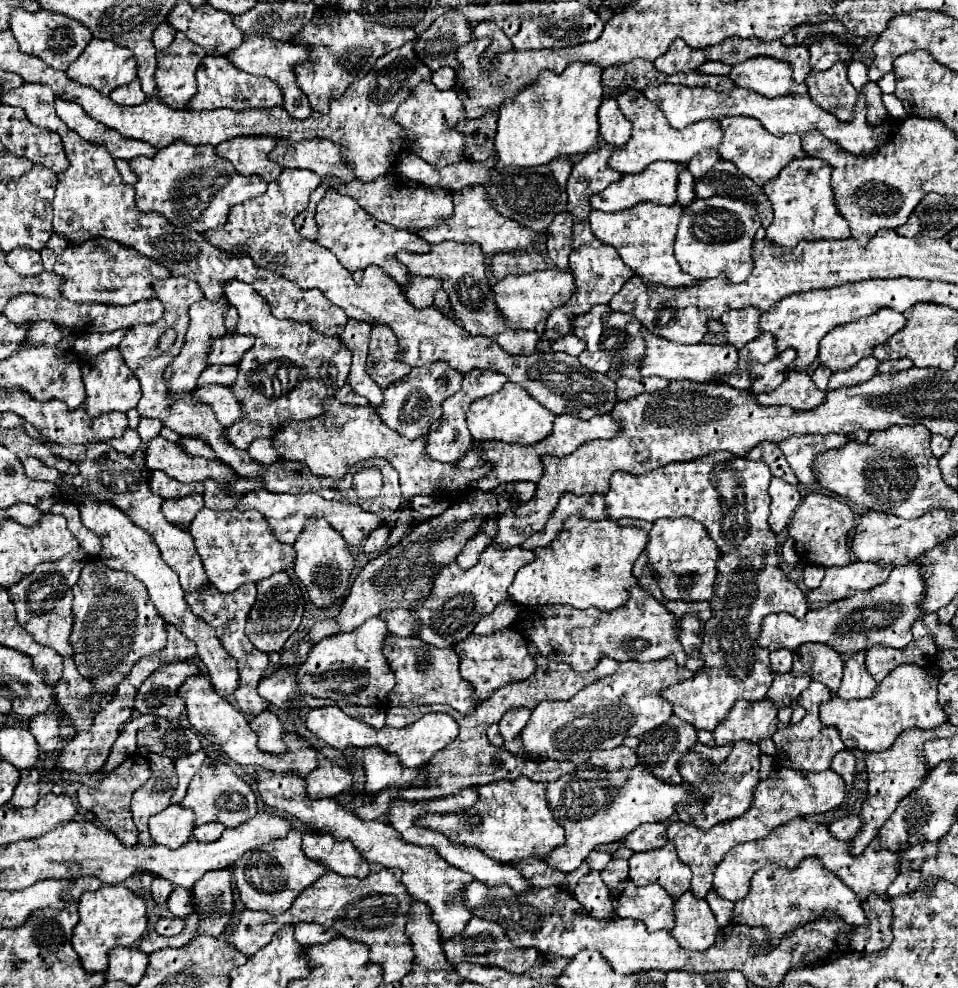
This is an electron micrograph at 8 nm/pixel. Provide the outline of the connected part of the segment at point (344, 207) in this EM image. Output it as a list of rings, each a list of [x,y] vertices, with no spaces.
[[[326,190],[326,196],[320,200],[320,204],[316,208],[314,220],[318,224],[316,242],[320,246],[328,248],[340,260],[340,264],[346,270],[356,272],[356,270],[364,270],[370,264],[376,264],[392,280],[396,280],[396,284],[402,286],[404,290],[410,284],[410,274],[396,260],[396,252],[398,250],[406,250],[406,252],[428,252],[426,240],[422,240],[420,236],[416,236],[416,234],[412,234],[408,230],[396,229],[392,224],[378,222],[372,214],[364,212],[356,204],[356,200],[352,200],[348,196],[340,196],[336,190]]]

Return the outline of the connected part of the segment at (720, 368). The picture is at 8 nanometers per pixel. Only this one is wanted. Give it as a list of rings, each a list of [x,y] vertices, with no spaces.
[[[642,328],[642,338],[646,342],[646,356],[640,362],[642,376],[662,376],[668,380],[694,380],[694,382],[708,382],[714,374],[732,372],[738,364],[738,350],[724,344],[676,344],[654,336],[646,328]]]

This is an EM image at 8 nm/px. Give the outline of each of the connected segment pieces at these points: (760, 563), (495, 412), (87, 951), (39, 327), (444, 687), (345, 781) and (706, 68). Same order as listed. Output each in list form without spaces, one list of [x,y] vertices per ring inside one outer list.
[[[712,452],[708,456],[690,460],[690,462],[674,462],[666,464],[654,472],[632,476],[626,472],[612,474],[610,490],[606,494],[606,512],[608,518],[620,520],[620,518],[640,518],[646,522],[656,522],[658,518],[680,518],[690,516],[692,520],[704,524],[708,530],[708,536],[714,540],[714,544],[720,550],[720,560],[716,562],[716,584],[714,584],[714,596],[712,596],[712,618],[706,622],[704,628],[704,642],[700,650],[700,658],[704,660],[704,668],[698,670],[698,674],[692,680],[684,680],[680,684],[674,684],[662,692],[666,700],[672,704],[672,714],[680,720],[686,720],[696,730],[714,730],[716,724],[724,720],[724,716],[730,712],[732,704],[738,698],[744,700],[762,700],[772,684],[772,672],[770,672],[770,652],[758,646],[758,634],[760,634],[760,622],[764,616],[772,612],[794,612],[796,618],[804,616],[808,610],[806,596],[788,576],[780,570],[780,558],[778,558],[778,544],[776,534],[768,526],[768,512],[770,512],[770,496],[768,496],[768,484],[770,484],[770,468],[764,462],[752,462],[740,456],[730,456],[728,452]]]
[[[506,382],[500,392],[472,402],[466,412],[466,418],[468,418],[470,434],[476,442],[500,440],[506,444],[528,446],[528,444],[536,444],[540,440],[544,440],[552,432],[556,416],[550,410],[542,408],[542,404],[538,400],[534,400],[522,386],[518,386],[514,382]]]
[[[122,884],[100,886],[96,892],[84,892],[80,896],[78,914],[80,922],[74,928],[72,946],[86,972],[104,972],[108,966],[108,950],[116,946],[136,946],[148,926],[144,898]]]
[[[34,322],[28,332],[28,342],[24,342],[22,346],[58,346],[60,338],[62,332],[56,328],[54,322]]]
[[[388,634],[382,654],[396,676],[396,686],[390,692],[390,702],[394,706],[448,704],[462,714],[474,712],[472,688],[458,672],[458,660],[452,648],[434,648],[424,644],[420,638],[400,638],[396,634]]]
[[[318,754],[318,768],[314,768],[304,782],[308,796],[334,798],[352,788],[352,774],[342,766],[330,762],[324,754]]]
[[[704,62],[698,72],[704,72],[704,74],[716,74],[716,76],[726,76],[730,72],[730,66],[728,64],[720,64],[720,62]]]

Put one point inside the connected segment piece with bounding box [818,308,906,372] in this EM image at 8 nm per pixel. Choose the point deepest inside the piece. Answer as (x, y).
(843, 347)

